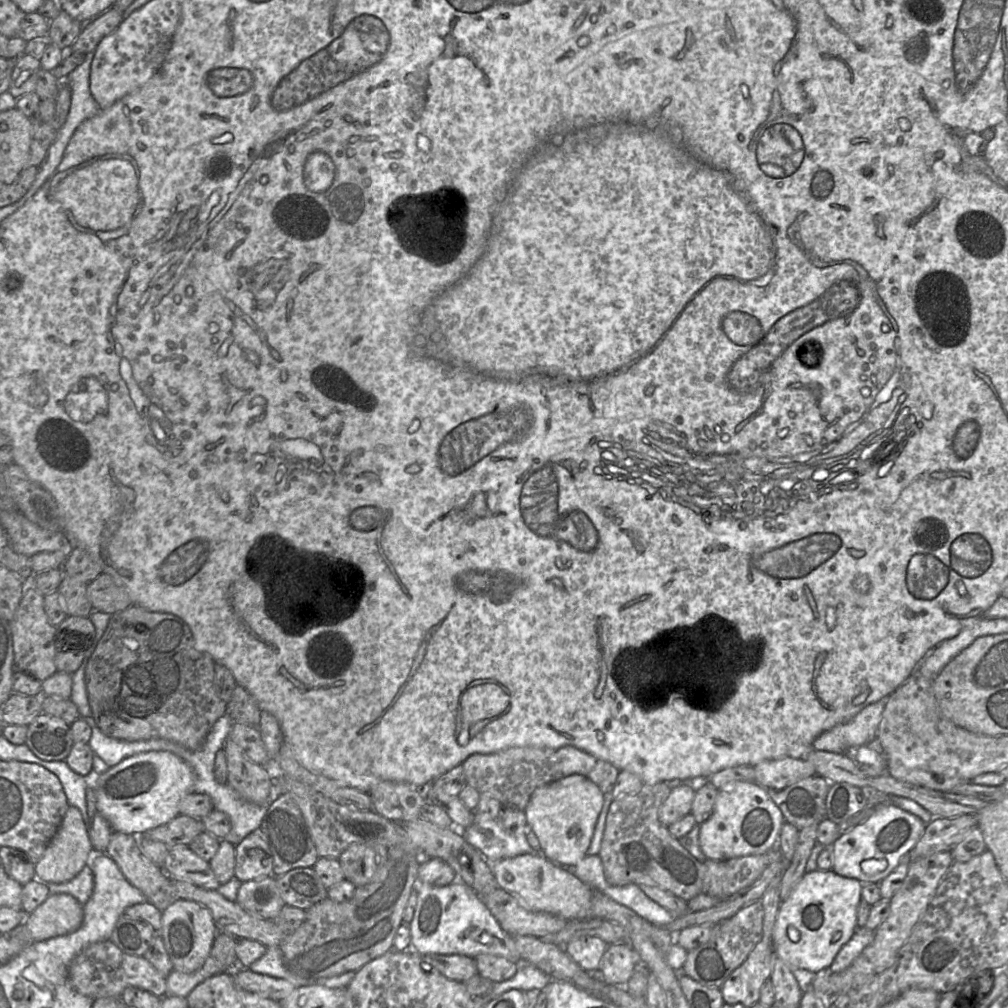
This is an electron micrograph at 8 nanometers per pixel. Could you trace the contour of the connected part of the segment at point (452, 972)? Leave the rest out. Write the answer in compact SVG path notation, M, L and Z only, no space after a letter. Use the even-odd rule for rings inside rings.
M425 954L423 959L451 980L465 983L478 974L476 961L473 957L460 954Z

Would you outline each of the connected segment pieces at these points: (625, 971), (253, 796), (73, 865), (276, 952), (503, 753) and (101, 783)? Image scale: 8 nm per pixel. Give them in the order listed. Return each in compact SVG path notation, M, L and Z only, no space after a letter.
M627 942L608 945L599 965L599 976L610 985L624 986L638 967L639 960Z
M230 735L223 750L227 759L228 784L247 801L267 803L271 794L271 778L266 766L247 759Z
M69 806L59 829L48 844L40 860L35 864L36 879L44 883L65 883L72 880L88 865L93 847L87 826L78 808Z
M279 946L267 947L265 954L248 967L252 972L289 981L296 987L319 984L322 980L307 980L291 973L283 963Z
M571 745L558 748L511 747L489 754L473 754L463 762L463 770L466 784L479 793L491 794L504 806L516 807L522 811L525 811L533 792L541 786L579 774L590 779L606 793L612 790L620 771L610 762Z
M149 751L130 756L91 779L99 813L114 831L135 837L145 835L180 815L180 802L192 792L193 784L191 766L168 751Z

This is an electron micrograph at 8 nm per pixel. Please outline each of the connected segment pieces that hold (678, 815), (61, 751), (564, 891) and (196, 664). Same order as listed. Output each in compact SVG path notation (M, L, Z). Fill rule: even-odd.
M687 784L674 787L658 812L660 822L668 827L691 813L694 789Z
M42 712L28 726L25 743L44 761L65 760L74 744L71 726L60 717Z
M522 854L490 864L499 887L514 895L526 909L554 914L567 921L591 918L594 890L542 854Z
M101 573L97 578L87 584L87 596L94 610L102 611L111 615L107 628L90 656L85 671L88 701L92 710L92 717L94 718L98 728L105 735L122 741L131 742L161 738L172 741L188 750L201 749L215 722L226 713L227 703L225 703L215 691L215 662L208 653L199 651L196 648L192 632L187 623L171 613L153 612L143 607L132 605L133 602L127 590L107 573Z

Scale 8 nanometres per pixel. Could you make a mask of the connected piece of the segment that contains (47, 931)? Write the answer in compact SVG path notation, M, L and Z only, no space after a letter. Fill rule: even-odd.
M50 894L30 915L24 924L33 941L43 941L76 931L84 918L83 905L69 894Z

